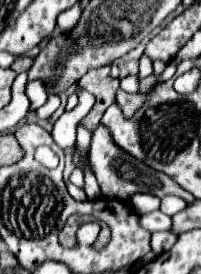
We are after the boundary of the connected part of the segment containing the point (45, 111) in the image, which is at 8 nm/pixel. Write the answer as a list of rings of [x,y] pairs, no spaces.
[[[49,94],[47,102],[37,110],[37,116],[39,118],[49,118],[57,108],[59,108],[59,96],[57,94]]]

